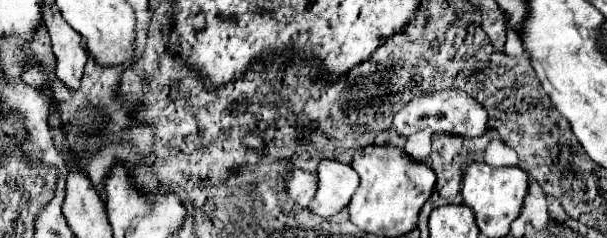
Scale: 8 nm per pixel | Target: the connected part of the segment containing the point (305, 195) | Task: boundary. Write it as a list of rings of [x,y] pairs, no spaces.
[[[291,170],[285,178],[285,192],[293,198],[299,206],[307,206],[309,200],[317,192],[317,176],[305,170]]]

